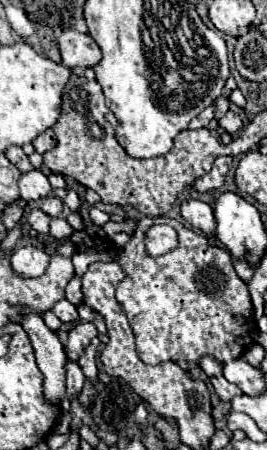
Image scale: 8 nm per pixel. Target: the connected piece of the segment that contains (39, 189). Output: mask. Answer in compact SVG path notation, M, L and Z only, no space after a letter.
M30 170L22 174L20 178L20 196L30 202L30 200L44 200L52 192L52 186L46 178L44 172L40 170Z

